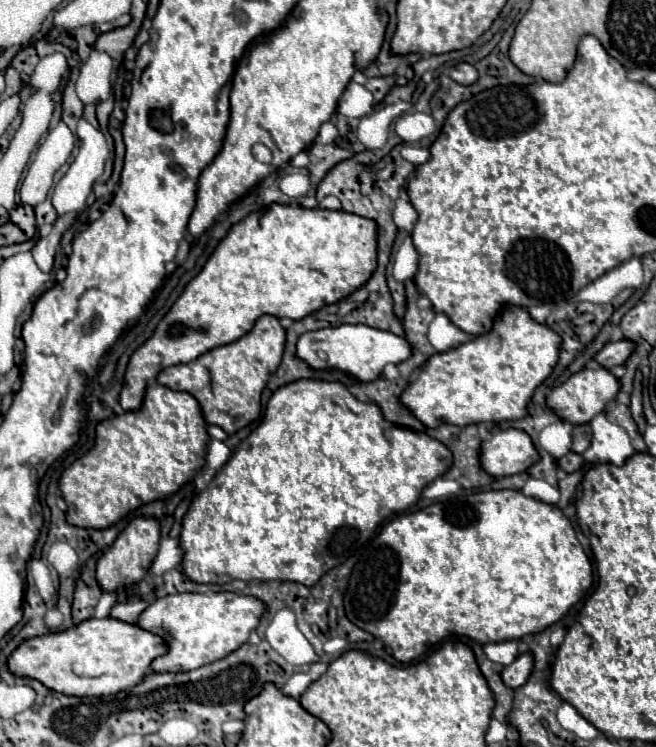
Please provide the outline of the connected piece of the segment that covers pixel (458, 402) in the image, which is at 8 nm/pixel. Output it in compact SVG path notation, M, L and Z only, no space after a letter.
M511 306L503 310L493 328L447 352L433 354L421 368L419 376L401 394L401 404L425 426L441 424L479 424L517 420L527 414L527 402L533 390L553 372L559 358L559 336L545 324Z

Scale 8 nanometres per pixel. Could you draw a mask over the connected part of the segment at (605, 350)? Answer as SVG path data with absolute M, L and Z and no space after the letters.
M619 340L619 342L607 342L597 354L595 354L595 362L601 368L613 368L619 364L625 364L627 356L631 354L631 344L627 344L627 340Z

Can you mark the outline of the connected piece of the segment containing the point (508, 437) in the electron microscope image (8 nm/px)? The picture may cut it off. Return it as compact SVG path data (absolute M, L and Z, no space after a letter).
M517 428L499 430L481 442L479 464L491 476L511 476L527 470L539 460L531 438Z

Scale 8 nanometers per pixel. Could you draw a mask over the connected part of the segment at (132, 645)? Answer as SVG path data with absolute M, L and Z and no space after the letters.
M89 618L73 628L23 640L7 658L7 668L15 676L35 678L67 696L109 696L139 684L149 664L165 652L167 646L159 636L135 624Z

